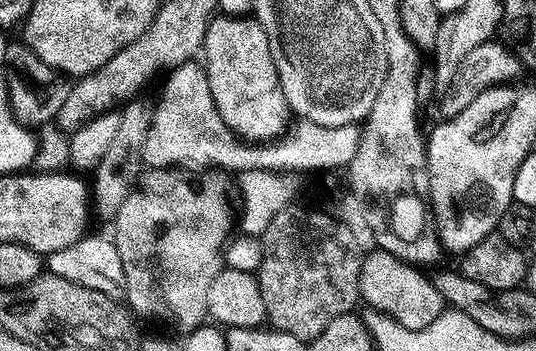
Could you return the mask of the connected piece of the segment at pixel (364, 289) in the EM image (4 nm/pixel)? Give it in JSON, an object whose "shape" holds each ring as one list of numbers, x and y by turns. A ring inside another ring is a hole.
{"shape":[[374,248,374,253,366,252,361,262,361,301,369,304,370,310,378,313,386,313,395,323,402,325,404,329,426,329,431,323,435,323,437,317,446,312,447,306,439,291,433,285,429,277,425,278,418,268,406,264,395,255,391,255,386,249]]}

